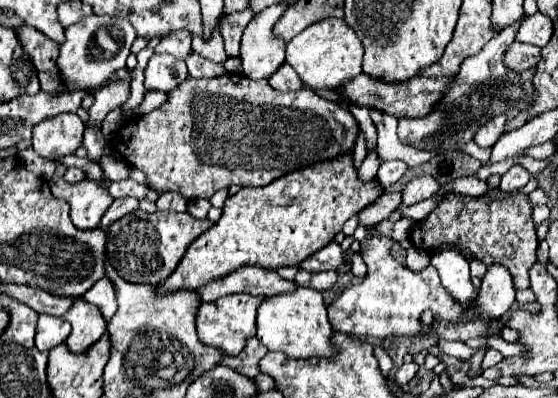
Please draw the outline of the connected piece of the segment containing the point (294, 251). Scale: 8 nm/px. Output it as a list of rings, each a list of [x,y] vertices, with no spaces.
[[[350,154],[314,164],[300,172],[290,172],[264,188],[242,188],[226,200],[222,218],[190,244],[176,272],[172,272],[164,284],[158,284],[156,292],[196,290],[242,266],[258,266],[266,270],[300,266],[310,254],[330,244],[344,222],[372,204],[380,194],[382,188],[376,180],[358,180]]]

